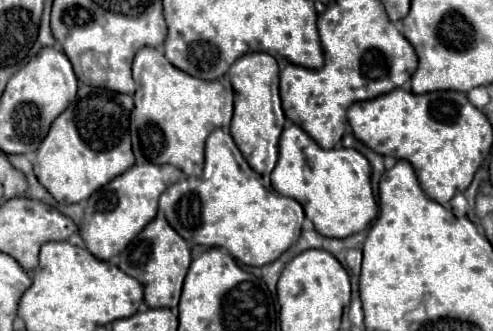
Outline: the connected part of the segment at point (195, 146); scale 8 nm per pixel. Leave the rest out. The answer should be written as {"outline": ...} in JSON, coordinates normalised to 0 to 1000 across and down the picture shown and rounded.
{"outline":[[[288,142],[268,190],[268,230],[276,245],[272,311],[276,323],[264,347],[264,414],[268,414],[268,456],[276,468],[276,492],[345,492],[361,505],[381,535],[406,535],[414,505],[414,432],[426,396],[438,384],[465,384],[473,353],[475,281],[456,266],[446,245],[414,245],[389,233],[365,208],[357,208],[333,172],[329,148],[316,142]]]}

